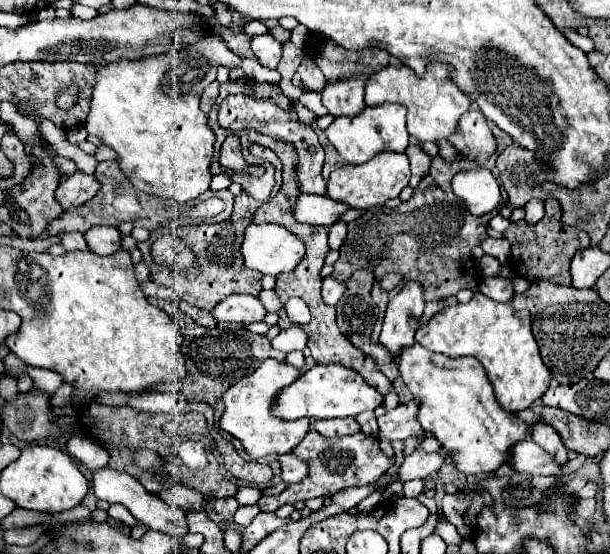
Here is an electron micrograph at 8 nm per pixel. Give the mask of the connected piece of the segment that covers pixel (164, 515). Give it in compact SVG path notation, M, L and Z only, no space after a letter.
M110 467L102 469L102 471L94 471L94 493L98 499L108 501L108 503L122 503L128 507L128 511L140 521L144 523L148 529L152 531L160 531L160 533L168 533L168 537L184 537L188 533L188 525L186 525L186 513L182 509L176 509L168 503L164 503L162 499L158 499L156 495L148 493L134 477L126 475L126 473L118 473L112 471Z

